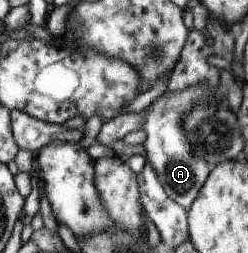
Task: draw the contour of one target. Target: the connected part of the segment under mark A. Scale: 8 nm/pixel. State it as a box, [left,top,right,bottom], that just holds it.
[141,83,210,211]

